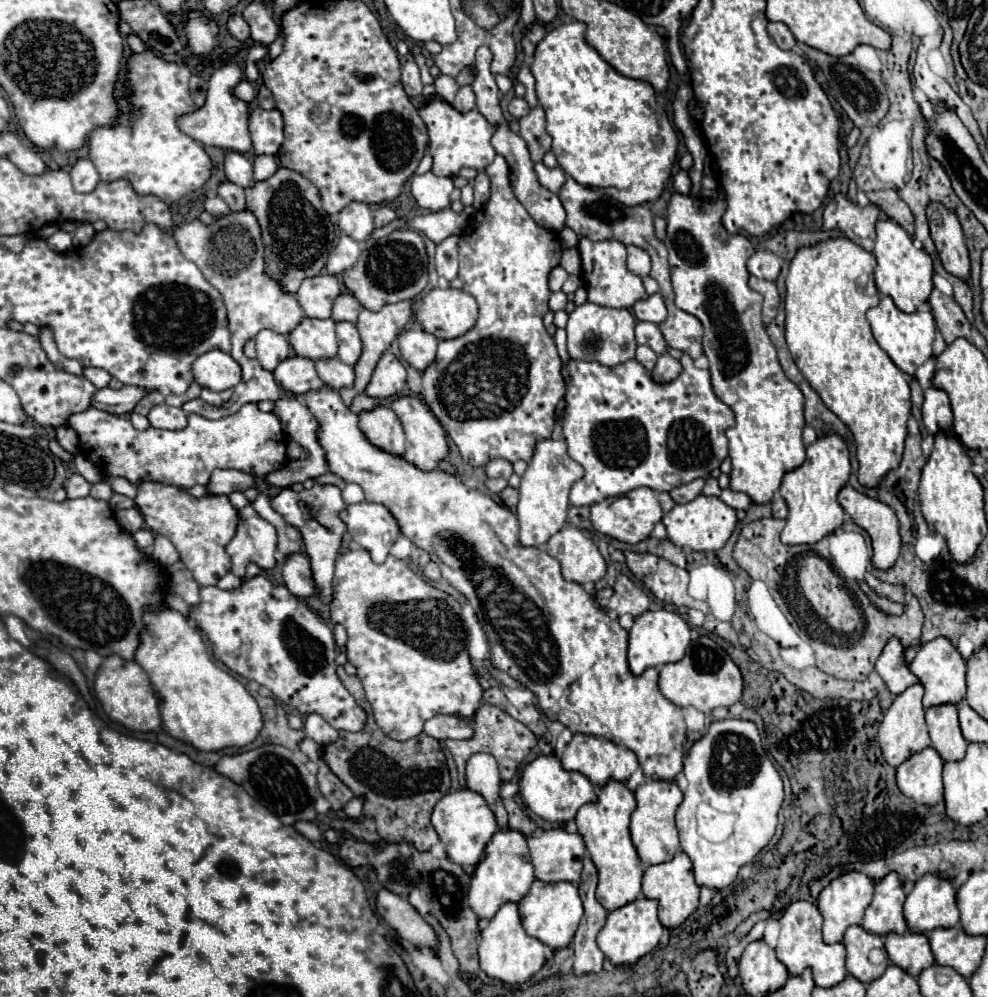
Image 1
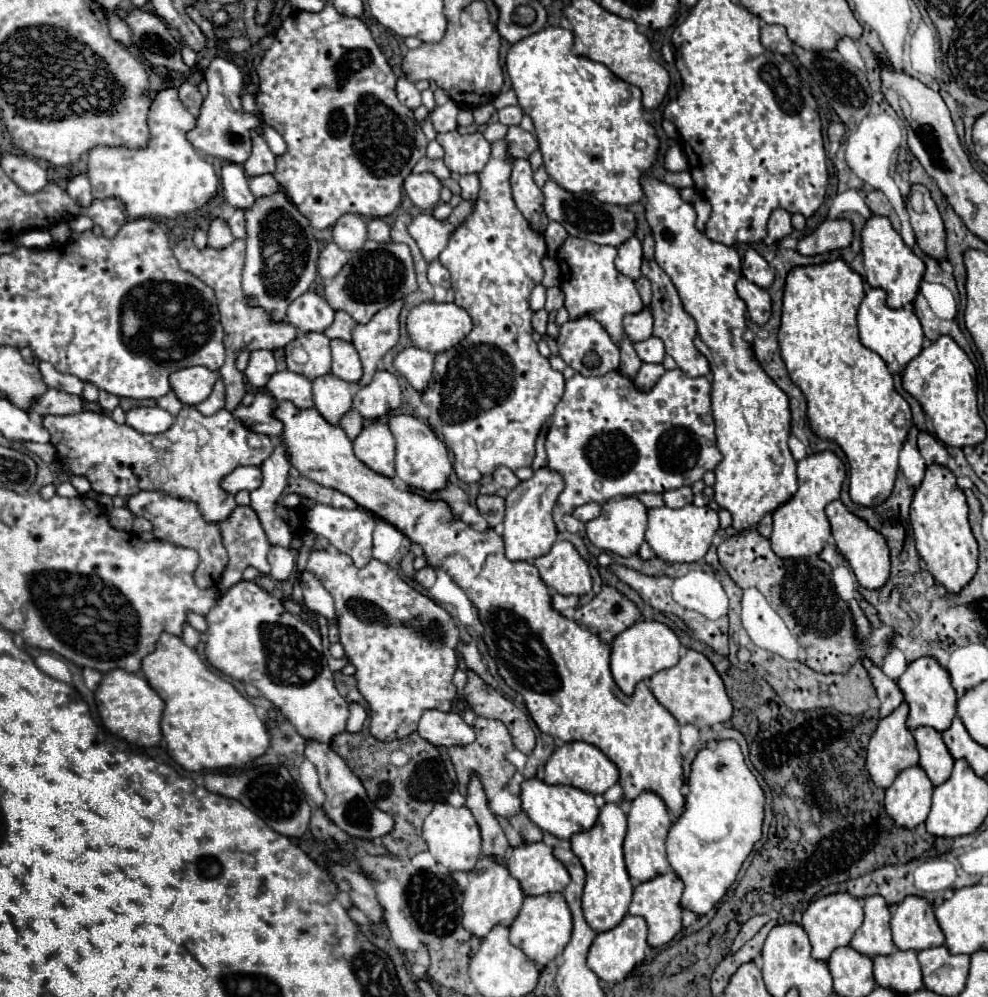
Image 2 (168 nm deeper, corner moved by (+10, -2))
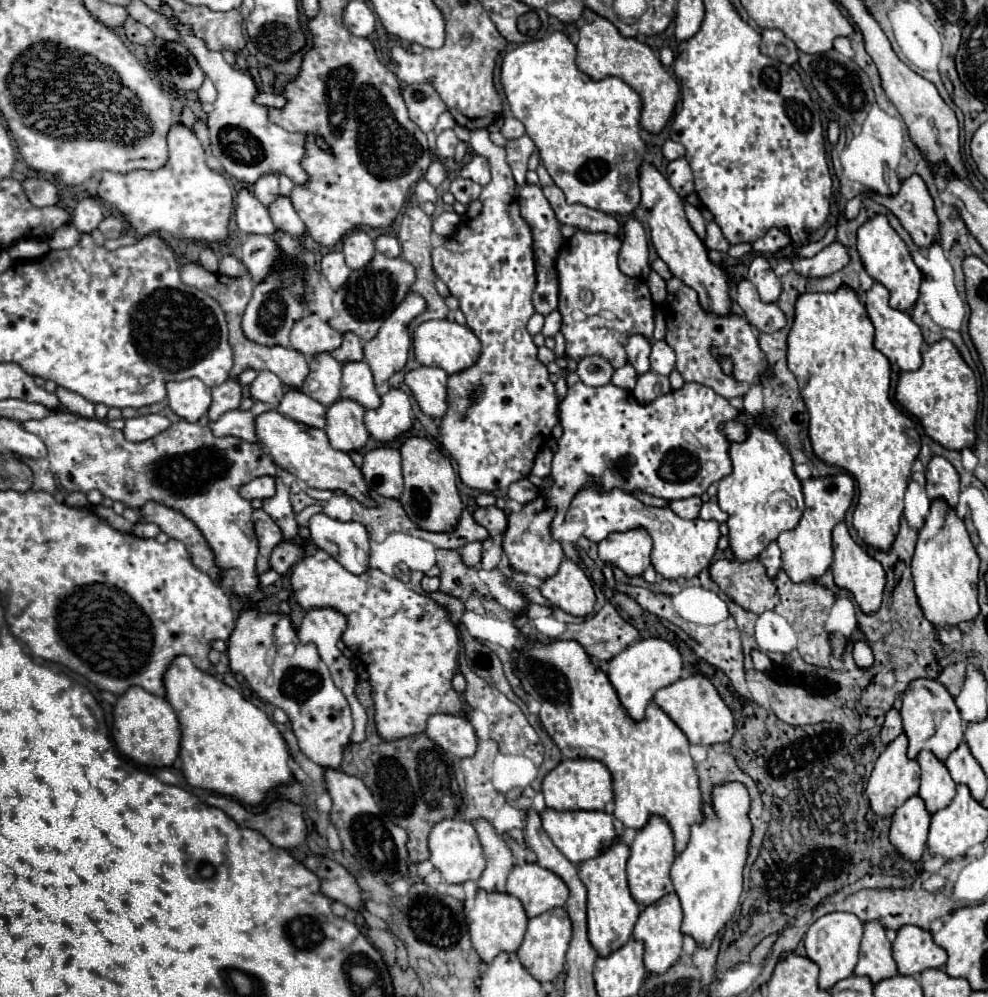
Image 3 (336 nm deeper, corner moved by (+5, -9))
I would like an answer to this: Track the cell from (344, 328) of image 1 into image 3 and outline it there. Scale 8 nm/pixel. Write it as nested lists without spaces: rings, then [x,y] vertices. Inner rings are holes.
[[[365,361],[345,363],[343,365],[343,381],[341,381],[341,397],[357,401],[365,409],[379,407],[379,393],[375,391],[373,373]]]

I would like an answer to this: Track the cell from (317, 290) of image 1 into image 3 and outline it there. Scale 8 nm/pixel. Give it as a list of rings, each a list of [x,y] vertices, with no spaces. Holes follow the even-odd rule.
[[[309,313],[301,321],[295,323],[291,331],[291,347],[303,353],[307,359],[315,357],[315,353],[331,353],[341,345],[343,335],[323,323],[315,313]]]

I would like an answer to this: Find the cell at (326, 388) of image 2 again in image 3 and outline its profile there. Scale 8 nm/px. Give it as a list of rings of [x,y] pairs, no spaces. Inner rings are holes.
[[[339,399],[327,409],[327,427],[325,433],[333,449],[351,453],[367,445],[369,433],[363,425],[365,409],[349,399]]]

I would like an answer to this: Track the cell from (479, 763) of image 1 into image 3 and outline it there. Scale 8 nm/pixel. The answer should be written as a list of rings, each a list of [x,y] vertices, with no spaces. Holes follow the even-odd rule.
[[[479,819],[475,823],[475,831],[479,835],[479,841],[481,841],[481,847],[485,851],[485,859],[487,859],[487,867],[481,875],[481,879],[477,881],[477,887],[483,891],[503,893],[507,875],[513,869],[511,849],[507,847],[507,843],[495,833],[495,829],[487,821]]]

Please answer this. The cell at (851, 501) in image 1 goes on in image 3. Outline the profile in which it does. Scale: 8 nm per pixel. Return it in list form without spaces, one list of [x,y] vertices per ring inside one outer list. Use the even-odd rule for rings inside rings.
[[[839,523],[833,529],[833,565],[831,565],[831,573],[833,573],[835,585],[839,589],[847,589],[853,595],[853,599],[857,601],[857,605],[863,613],[875,613],[875,609],[879,609],[881,599],[883,599],[883,587],[885,587],[885,571],[883,571],[881,563],[877,563],[873,557],[869,557],[851,539],[845,523]]]

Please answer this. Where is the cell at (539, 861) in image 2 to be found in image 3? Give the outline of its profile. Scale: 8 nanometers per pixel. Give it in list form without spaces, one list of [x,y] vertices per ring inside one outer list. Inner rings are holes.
[[[537,863],[515,865],[507,879],[507,893],[521,901],[529,919],[555,907],[563,907],[569,897],[567,885]]]

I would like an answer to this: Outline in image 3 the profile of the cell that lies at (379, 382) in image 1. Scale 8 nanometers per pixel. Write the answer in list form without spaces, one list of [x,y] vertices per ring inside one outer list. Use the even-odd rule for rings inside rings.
[[[391,389],[381,401],[381,407],[365,411],[365,427],[375,441],[387,443],[413,427],[413,411],[401,389]]]

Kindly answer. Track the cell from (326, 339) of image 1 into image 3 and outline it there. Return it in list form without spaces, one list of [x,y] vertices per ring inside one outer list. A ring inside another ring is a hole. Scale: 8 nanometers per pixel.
[[[321,353],[311,357],[309,369],[311,371],[303,385],[303,393],[307,393],[311,399],[319,401],[325,407],[333,405],[339,399],[341,365],[329,353]]]

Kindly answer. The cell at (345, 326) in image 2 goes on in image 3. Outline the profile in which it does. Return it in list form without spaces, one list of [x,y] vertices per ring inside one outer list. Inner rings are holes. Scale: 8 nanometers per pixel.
[[[345,333],[341,347],[335,349],[331,355],[341,365],[351,363],[351,361],[363,361],[363,341],[357,335],[353,335],[353,333]]]

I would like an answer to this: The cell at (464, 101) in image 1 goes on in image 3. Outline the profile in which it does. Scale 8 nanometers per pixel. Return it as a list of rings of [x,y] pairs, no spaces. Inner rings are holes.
[[[447,129],[441,135],[437,135],[435,159],[453,159],[453,153],[455,153],[457,143],[459,143],[459,139],[457,139],[457,135],[455,135],[453,129]]]

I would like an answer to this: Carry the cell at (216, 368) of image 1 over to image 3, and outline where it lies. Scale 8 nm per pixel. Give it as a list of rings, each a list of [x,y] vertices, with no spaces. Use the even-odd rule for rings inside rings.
[[[201,379],[167,383],[167,403],[175,415],[195,423],[211,405],[211,387],[207,387]]]

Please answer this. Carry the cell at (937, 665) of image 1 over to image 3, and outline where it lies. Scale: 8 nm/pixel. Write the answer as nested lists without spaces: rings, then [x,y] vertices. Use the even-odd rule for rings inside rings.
[[[917,679],[909,683],[905,695],[903,695],[903,707],[901,707],[901,719],[903,719],[903,733],[909,739],[909,751],[907,757],[915,759],[923,749],[931,751],[939,761],[945,761],[951,751],[955,751],[963,743],[963,719],[959,715],[959,709],[953,701],[953,697],[947,693],[947,689],[931,679]]]

